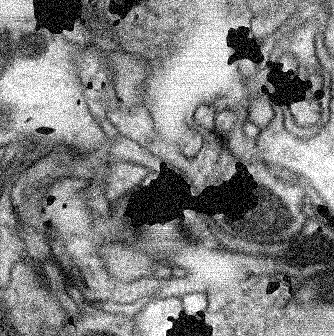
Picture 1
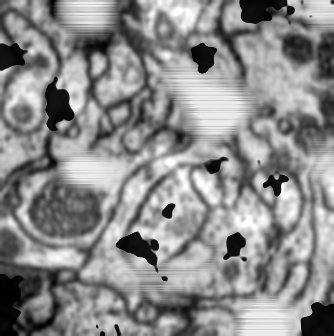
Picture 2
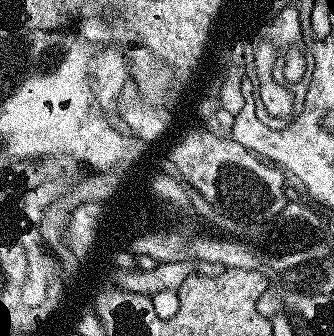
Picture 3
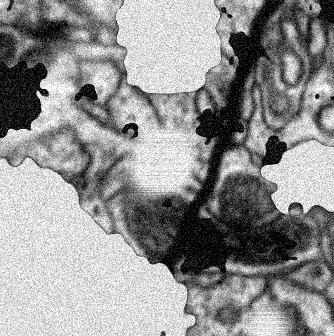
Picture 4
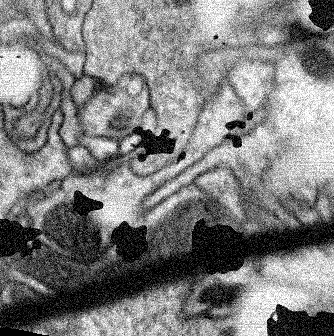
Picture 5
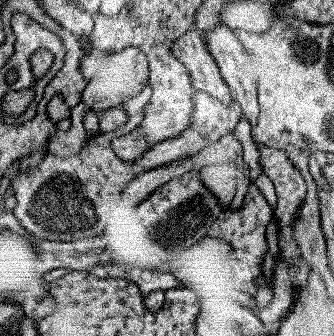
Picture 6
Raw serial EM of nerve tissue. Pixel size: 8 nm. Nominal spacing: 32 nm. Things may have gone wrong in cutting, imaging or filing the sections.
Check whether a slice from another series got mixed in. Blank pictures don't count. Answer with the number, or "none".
none

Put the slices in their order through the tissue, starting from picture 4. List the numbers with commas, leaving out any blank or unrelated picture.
4, 5, 3, 1, 6, 2

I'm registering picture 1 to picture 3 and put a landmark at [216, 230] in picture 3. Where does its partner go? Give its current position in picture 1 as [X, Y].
[230, 246]

